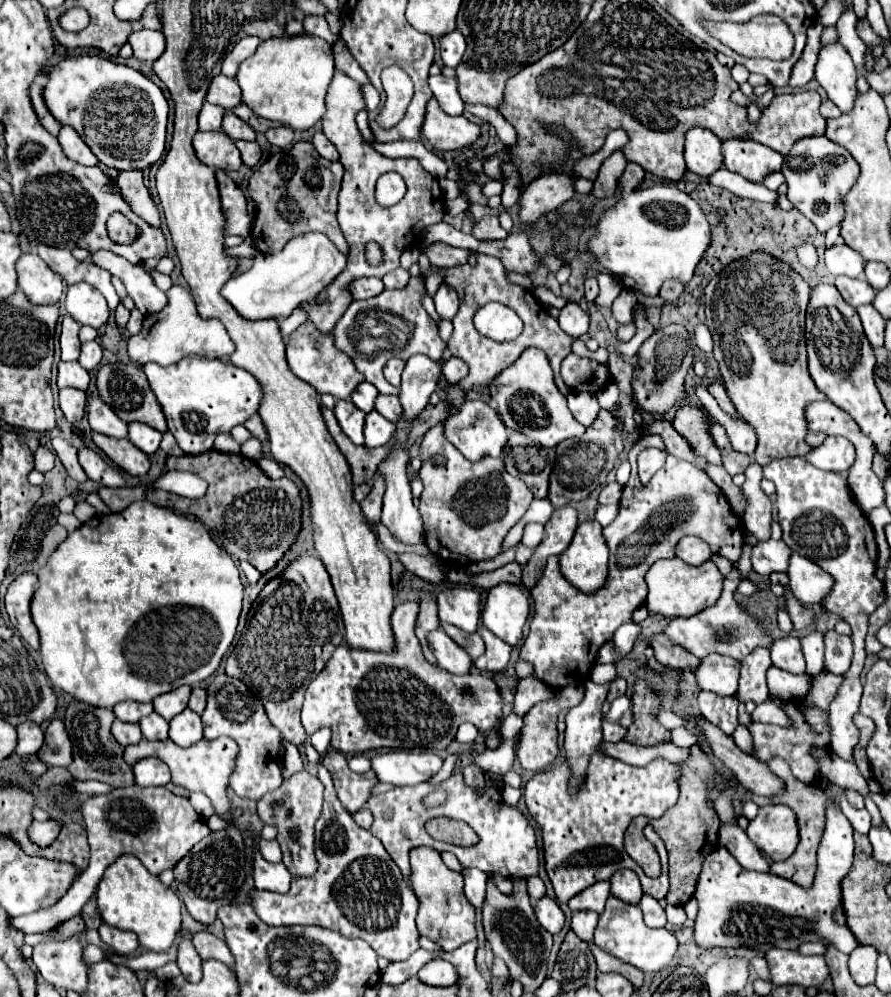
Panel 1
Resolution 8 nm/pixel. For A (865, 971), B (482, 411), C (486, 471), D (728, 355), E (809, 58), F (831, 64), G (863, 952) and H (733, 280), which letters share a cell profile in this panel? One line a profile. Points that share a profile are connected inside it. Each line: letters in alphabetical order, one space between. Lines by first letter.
A G
B
C
D H
E
F

